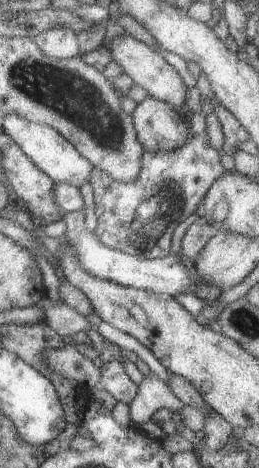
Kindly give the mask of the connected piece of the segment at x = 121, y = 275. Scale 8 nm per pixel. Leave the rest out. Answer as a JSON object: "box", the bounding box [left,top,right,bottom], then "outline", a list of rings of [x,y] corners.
{"box":[63,208,195,297],"outline":[[[83,208],[79,211],[64,213],[65,231],[63,240],[72,245],[78,258],[78,264],[91,276],[114,282],[115,284],[133,289],[143,289],[154,293],[165,293],[174,297],[179,293],[195,293],[191,276],[179,261],[179,255],[167,255],[160,259],[140,259],[115,249],[106,247],[83,225]]]}

